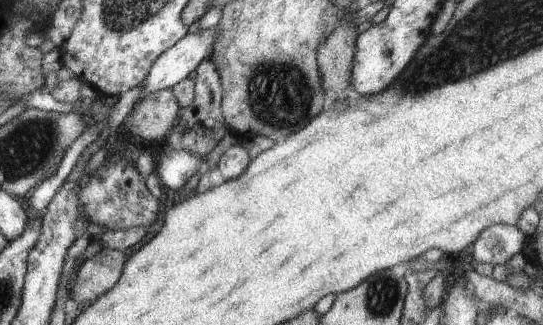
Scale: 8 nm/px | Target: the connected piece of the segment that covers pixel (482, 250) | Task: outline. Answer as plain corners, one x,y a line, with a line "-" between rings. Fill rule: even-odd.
498,223
485,228
473,242
472,256
474,264
490,263
491,265
505,264
515,254
522,252
527,236
516,226

